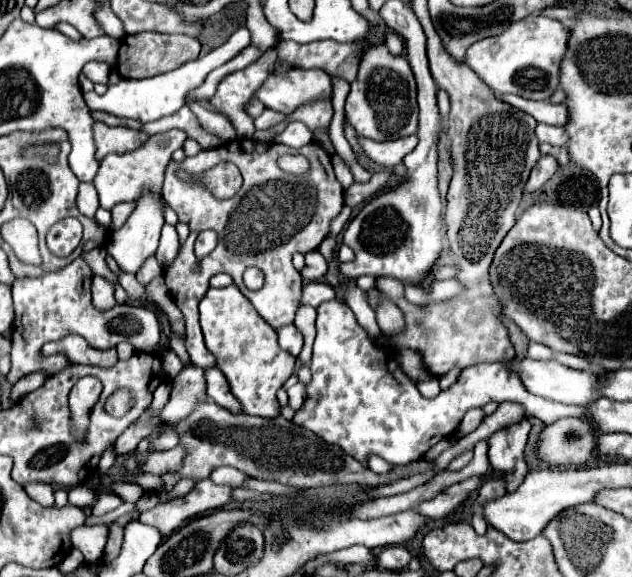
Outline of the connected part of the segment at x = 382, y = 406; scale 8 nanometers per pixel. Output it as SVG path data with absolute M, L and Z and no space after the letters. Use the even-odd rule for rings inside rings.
M341 301L321 303L317 307L315 325L317 325L317 337L315 337L313 359L311 359L311 381L305 387L307 391L305 403L295 413L293 421L313 431L323 441L339 445L347 455L351 455L363 465L367 465L369 455L379 455L387 463L393 463L393 465L409 465L411 461L419 461L435 443L439 443L443 437L449 437L457 431L459 421L469 409L483 407L489 401L515 401L523 405L527 415L537 417L547 425L563 417L587 417L587 411L583 407L563 405L563 403L547 401L543 397L527 393L519 377L513 377L511 373L507 373L505 363L481 363L477 367L465 368L449 389L442 390L435 399L427 399L417 391L417 385L401 371L396 358L392 357L392 365L390 365L391 357L387 355L387 351L373 343L369 333L357 323L355 315L345 303Z

